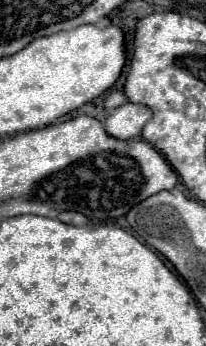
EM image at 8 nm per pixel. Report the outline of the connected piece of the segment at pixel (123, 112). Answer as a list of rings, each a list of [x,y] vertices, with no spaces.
[[[125,103],[113,109],[105,121],[105,131],[117,139],[133,139],[141,137],[141,129],[153,117],[147,105]]]

